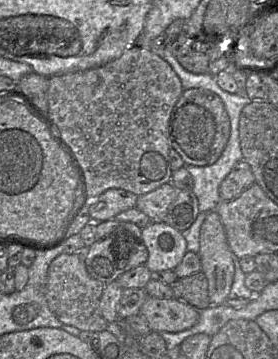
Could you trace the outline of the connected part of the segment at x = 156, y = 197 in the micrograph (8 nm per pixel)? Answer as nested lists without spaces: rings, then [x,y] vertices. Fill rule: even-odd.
[[[165,183],[154,191],[139,196],[136,208],[146,214],[152,223],[162,223],[169,206],[177,196],[177,191],[172,183]]]

